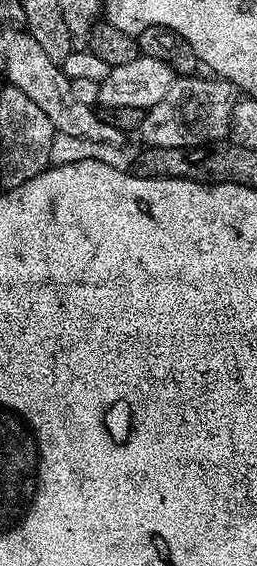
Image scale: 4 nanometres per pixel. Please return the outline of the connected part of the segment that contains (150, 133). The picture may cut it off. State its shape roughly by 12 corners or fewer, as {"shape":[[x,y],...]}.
{"shape":[[178,76],[145,110],[146,146],[196,149],[230,136],[238,90]]}

